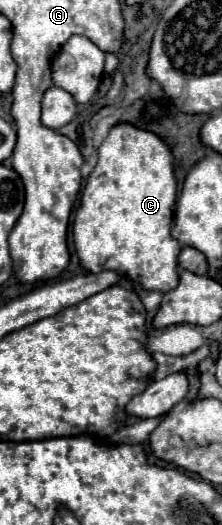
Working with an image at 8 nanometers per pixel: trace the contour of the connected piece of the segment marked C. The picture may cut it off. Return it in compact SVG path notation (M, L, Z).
M118 124L110 130L100 144L98 162L86 180L80 206L72 224L74 248L80 258L80 266L98 274L112 270L128 280L140 284L144 290L168 292L178 286L178 252L180 244L170 236L170 224L176 204L176 180L172 170L172 154L168 146L152 132L140 130L130 124Z

